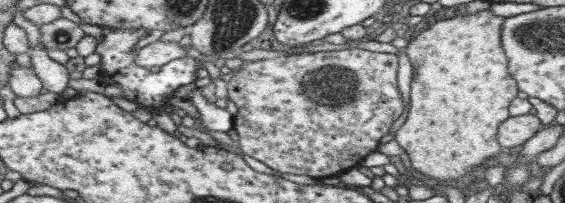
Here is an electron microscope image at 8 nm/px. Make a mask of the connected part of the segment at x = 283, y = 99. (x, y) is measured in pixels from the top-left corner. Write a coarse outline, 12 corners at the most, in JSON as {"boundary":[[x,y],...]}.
{"boundary":[[398,55],[250,62],[228,83],[246,153],[337,176],[404,113]]}

